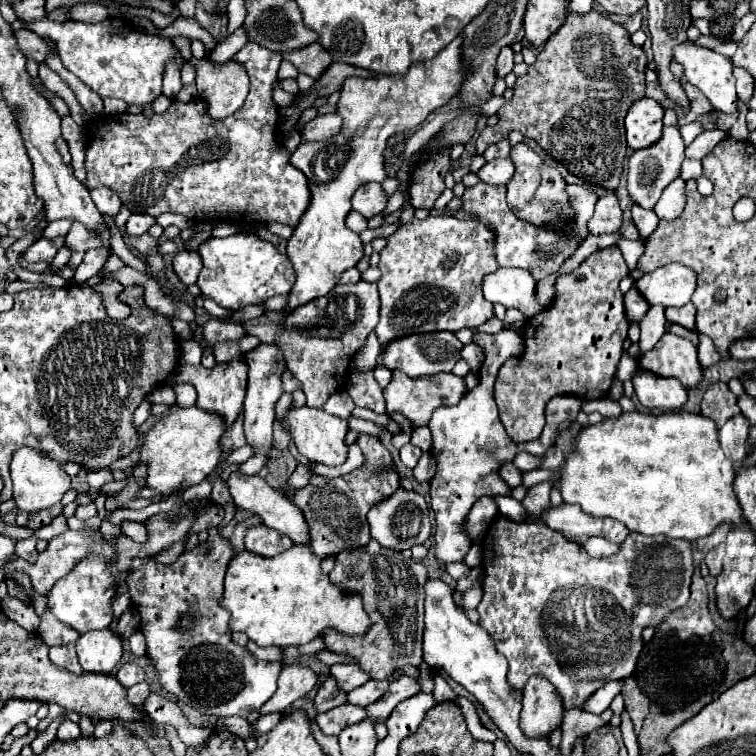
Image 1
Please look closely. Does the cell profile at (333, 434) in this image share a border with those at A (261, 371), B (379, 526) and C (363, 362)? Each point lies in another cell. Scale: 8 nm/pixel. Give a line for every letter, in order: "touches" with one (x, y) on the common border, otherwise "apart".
A: touches (275, 406)
B: apart
C: apart

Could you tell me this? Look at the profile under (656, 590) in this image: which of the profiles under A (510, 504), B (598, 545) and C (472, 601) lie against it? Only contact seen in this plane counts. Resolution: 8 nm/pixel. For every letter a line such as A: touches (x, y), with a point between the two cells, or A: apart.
A: touches (513, 520)
B: touches (600, 557)
C: touches (481, 598)

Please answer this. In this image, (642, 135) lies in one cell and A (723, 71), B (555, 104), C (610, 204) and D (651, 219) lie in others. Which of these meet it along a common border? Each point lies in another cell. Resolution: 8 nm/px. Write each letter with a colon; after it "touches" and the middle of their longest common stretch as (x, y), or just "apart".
A: apart
B: touches (624, 120)
C: apart
D: apart

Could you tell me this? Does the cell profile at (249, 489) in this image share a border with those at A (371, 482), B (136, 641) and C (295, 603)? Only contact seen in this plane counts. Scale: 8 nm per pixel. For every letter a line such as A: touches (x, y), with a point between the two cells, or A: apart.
A: touches (303, 517)
B: apart
C: touches (300, 545)

